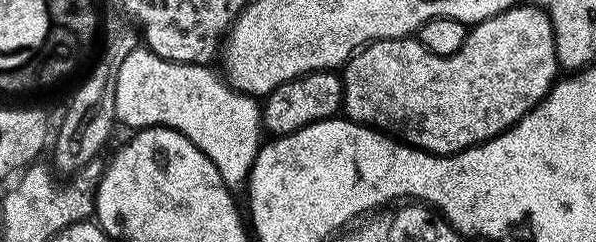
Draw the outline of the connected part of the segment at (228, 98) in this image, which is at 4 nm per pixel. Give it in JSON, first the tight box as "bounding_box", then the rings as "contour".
{"bounding_box":[115,45,263,189],"contour":[[[142,45],[135,48],[131,53],[127,53],[123,65],[119,65],[119,77],[115,81],[115,113],[117,114],[117,123],[133,127],[129,129],[140,129],[143,127],[166,127],[167,129],[175,129],[179,133],[186,135],[195,146],[213,162],[215,169],[219,169],[219,177],[223,177],[223,181],[230,189],[244,188],[249,181],[249,174],[253,168],[253,162],[257,156],[257,150],[260,149],[263,142],[263,124],[261,122],[261,107],[258,100],[252,95],[245,95],[242,91],[237,91],[226,81],[220,74],[213,72],[212,66],[203,63],[176,63],[175,61],[167,61],[163,57],[159,57],[155,53],[151,53],[149,48]]]}

